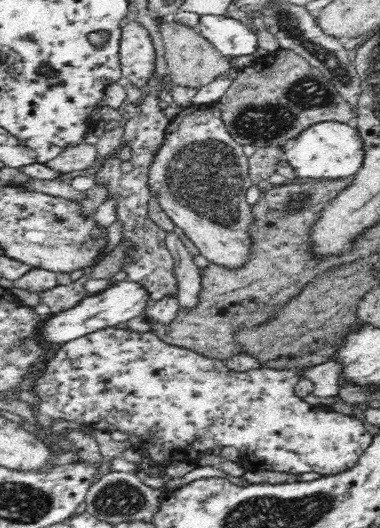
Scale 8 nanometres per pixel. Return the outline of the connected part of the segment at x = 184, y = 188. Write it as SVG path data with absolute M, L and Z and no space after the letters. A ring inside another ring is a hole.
M191 104L182 107L166 128L160 148L148 173L150 193L156 194L161 208L177 229L180 232L184 231L186 237L200 250L200 255L207 258L211 264L231 271L244 267L249 260L253 244L250 226L254 221L254 214L252 205L246 202L246 190L252 182L248 174L248 158L243 152L243 145L235 142L227 131L221 119L221 111L215 104Z

